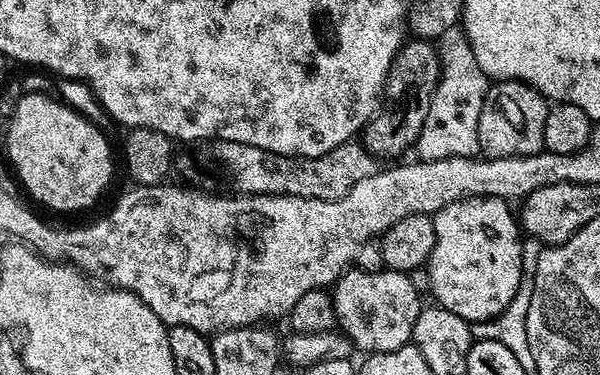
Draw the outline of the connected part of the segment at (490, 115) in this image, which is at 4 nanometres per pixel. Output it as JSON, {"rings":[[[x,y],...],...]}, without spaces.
{"rings":[[[501,80],[493,83],[488,89],[482,114],[478,118],[481,153],[488,158],[510,158],[545,151],[544,131],[549,107],[549,101],[537,88],[531,88],[521,80]]]}

